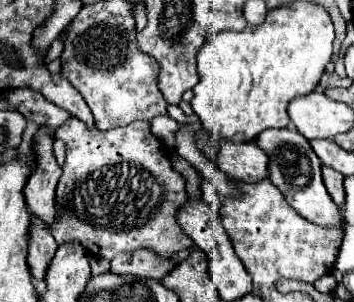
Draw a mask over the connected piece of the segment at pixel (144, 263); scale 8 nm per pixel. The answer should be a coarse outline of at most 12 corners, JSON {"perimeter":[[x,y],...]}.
{"perimeter":[[155,251],[117,255],[113,273],[161,281],[175,267]]}

